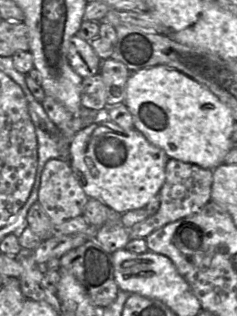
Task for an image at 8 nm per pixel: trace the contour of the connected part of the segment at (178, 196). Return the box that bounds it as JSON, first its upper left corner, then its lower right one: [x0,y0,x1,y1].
[129,158,213,239]

